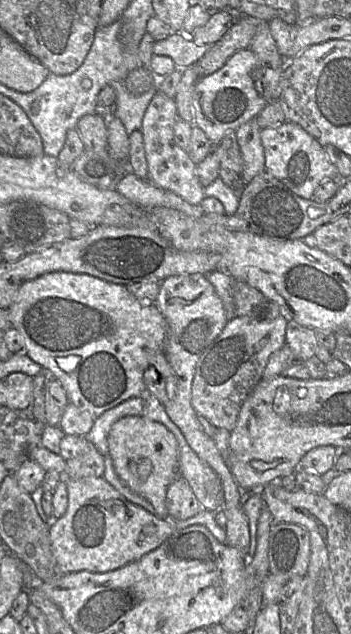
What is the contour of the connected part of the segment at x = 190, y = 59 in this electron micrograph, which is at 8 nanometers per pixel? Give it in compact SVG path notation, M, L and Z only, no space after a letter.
M182 31L172 32L166 39L154 42L153 54L170 57L180 69L194 66L210 45L198 45L189 35Z

